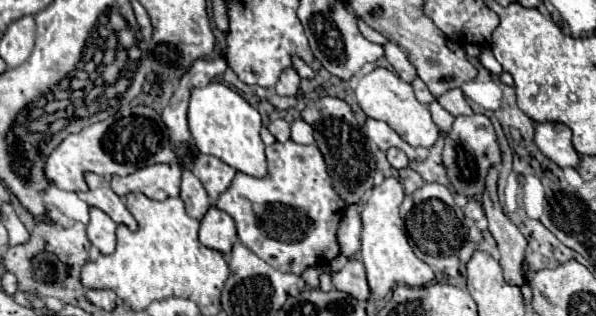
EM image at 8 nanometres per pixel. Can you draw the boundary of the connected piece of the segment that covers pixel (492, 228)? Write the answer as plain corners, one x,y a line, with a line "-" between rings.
497,168
489,170
487,186
483,192
483,208
489,220
489,232
493,234
497,242
497,250
501,254
499,262
503,266
505,280
513,286
523,286
527,282
525,280
527,272
523,270
527,240
501,210
501,204
497,200

